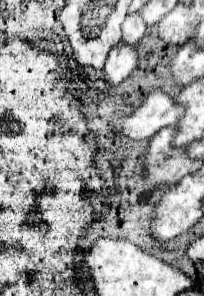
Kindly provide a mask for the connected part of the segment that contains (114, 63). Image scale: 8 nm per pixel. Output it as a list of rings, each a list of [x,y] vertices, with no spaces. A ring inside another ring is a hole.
[[[124,42],[116,44],[108,54],[108,62],[104,64],[106,80],[112,86],[118,86],[124,80],[124,76],[128,76],[136,68],[136,60],[138,60],[138,46],[128,46]]]

